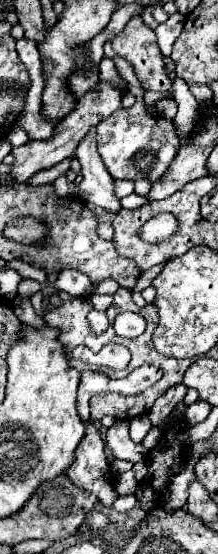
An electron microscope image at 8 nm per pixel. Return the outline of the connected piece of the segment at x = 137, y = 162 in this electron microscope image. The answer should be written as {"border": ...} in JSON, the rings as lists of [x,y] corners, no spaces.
{"border":[[[115,58],[115,68],[121,74],[121,78],[127,82],[127,90],[131,94],[135,94],[137,102],[131,108],[119,108],[117,112],[113,112],[109,118],[101,120],[97,124],[97,150],[99,156],[107,168],[107,172],[113,176],[113,180],[149,180],[151,184],[159,182],[171,160],[177,156],[179,150],[179,138],[175,134],[175,124],[173,120],[167,120],[159,114],[149,114],[143,102],[143,90],[141,84],[133,72],[133,66],[129,60],[125,58]]]}

